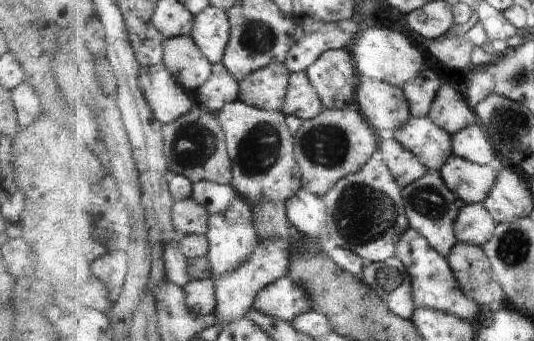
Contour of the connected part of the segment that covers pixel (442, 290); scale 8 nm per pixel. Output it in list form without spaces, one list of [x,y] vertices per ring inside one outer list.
[[[408,228],[396,244],[396,257],[404,262],[412,275],[417,306],[456,314],[468,322],[474,322],[478,316],[482,315],[484,309],[465,293],[449,258],[438,252],[424,234],[420,234],[415,228]]]

